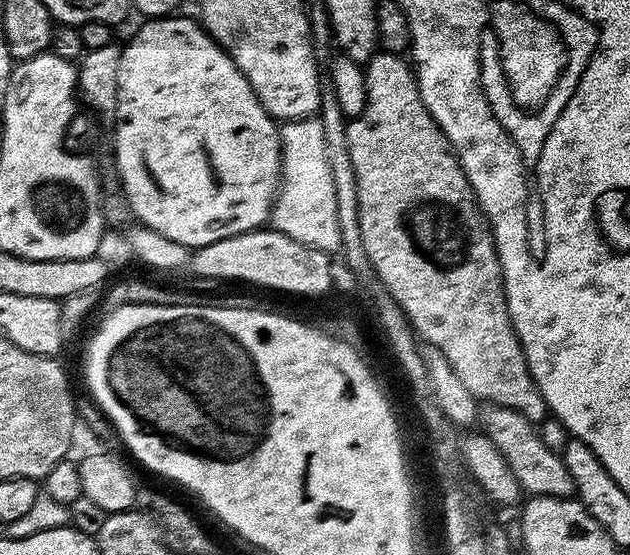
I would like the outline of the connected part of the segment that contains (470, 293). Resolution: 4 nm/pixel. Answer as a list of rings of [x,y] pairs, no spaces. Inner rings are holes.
[[[382,51],[381,53],[375,53],[373,57],[370,58],[370,62],[365,64],[364,70],[366,74],[366,87],[367,87],[367,97],[366,104],[364,105],[363,112],[359,116],[351,118],[346,124],[346,140],[348,141],[348,157],[352,157],[352,169],[354,170],[354,176],[356,177],[356,185],[358,186],[358,224],[362,230],[362,244],[366,250],[366,257],[369,263],[369,266],[374,267],[376,274],[382,278],[382,287],[384,291],[390,294],[396,303],[402,307],[402,311],[406,314],[407,318],[410,321],[413,330],[417,332],[419,336],[423,339],[426,338],[431,348],[434,348],[440,352],[447,359],[448,365],[452,367],[453,373],[456,373],[460,377],[461,381],[464,381],[464,386],[468,389],[470,394],[474,395],[474,398],[478,401],[481,401],[486,405],[493,405],[495,407],[508,407],[511,411],[520,411],[523,415],[527,417],[535,417],[541,411],[544,411],[544,400],[542,397],[542,392],[538,390],[531,374],[529,367],[526,366],[526,352],[522,349],[522,342],[518,339],[517,333],[514,332],[514,326],[510,324],[510,315],[506,312],[506,288],[504,286],[504,280],[502,278],[502,266],[498,264],[498,252],[494,249],[494,237],[490,230],[489,222],[484,218],[484,212],[481,207],[478,206],[478,200],[474,198],[474,191],[470,188],[470,182],[468,177],[464,173],[464,169],[461,165],[458,164],[458,157],[454,154],[453,147],[450,146],[448,137],[444,132],[442,132],[442,126],[438,124],[437,121],[432,117],[432,113],[424,105],[422,100],[422,94],[418,88],[418,76],[416,74],[415,68],[411,66],[409,62],[405,63],[405,58],[402,55],[393,55],[387,51]]]

